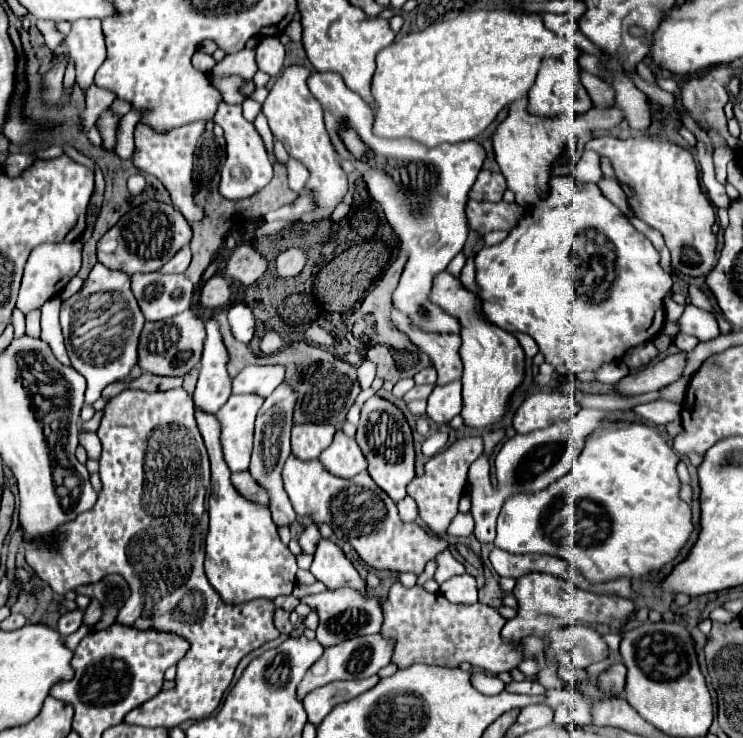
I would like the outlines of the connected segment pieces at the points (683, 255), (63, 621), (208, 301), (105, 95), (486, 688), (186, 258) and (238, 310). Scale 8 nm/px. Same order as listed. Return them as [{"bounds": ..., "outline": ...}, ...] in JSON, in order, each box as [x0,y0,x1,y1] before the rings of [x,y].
[{"bounds":[585,134,717,276],"outline":[[[649,134],[627,140],[613,136],[593,138],[585,144],[585,150],[593,150],[601,158],[611,160],[615,176],[627,194],[635,216],[663,234],[673,268],[687,276],[707,276],[717,262],[717,240],[711,232],[711,226],[715,224],[715,208],[699,186],[699,172],[691,152],[663,136]]]},{"bounds":[57,612,81,636],"outline":[[[67,612],[59,618],[57,630],[61,636],[69,636],[69,634],[77,632],[79,626],[81,626],[81,612]]]},{"bounds":[201,274,231,308],"outline":[[[215,274],[209,278],[201,290],[201,306],[203,308],[221,308],[229,304],[231,288],[229,288],[229,274]]]},{"bounds":[82,86,115,132],"outline":[[[89,86],[83,90],[85,95],[85,109],[82,113],[83,132],[89,130],[95,125],[98,117],[101,115],[101,108],[109,108],[109,104],[115,100],[113,94],[107,90],[101,90],[97,86]]]},{"bounds":[471,672,505,694],"outline":[[[471,672],[471,684],[483,694],[501,694],[505,690],[505,684],[497,676],[485,672]]]},{"bounds":[161,246,191,274],"outline":[[[185,246],[185,248],[181,248],[181,250],[175,254],[175,258],[171,258],[171,260],[161,268],[161,272],[163,272],[163,274],[179,274],[179,272],[185,272],[187,266],[189,266],[189,262],[191,262],[191,250],[189,250],[189,246]]]},{"bounds":[227,304,255,342],"outline":[[[233,304],[227,310],[227,320],[229,320],[229,326],[231,326],[233,336],[239,342],[249,342],[253,338],[255,318],[253,318],[251,310],[245,304]]]}]

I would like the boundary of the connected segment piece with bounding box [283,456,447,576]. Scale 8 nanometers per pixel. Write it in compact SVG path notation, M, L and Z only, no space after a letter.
M289 458L283 468L285 492L299 516L311 516L313 522L333 524L333 532L339 540L349 542L359 558L375 570L413 572L421 574L429 560L447 550L447 542L439 536L431 536L419 524L405 524L397 514L395 502L369 478L367 472L357 474L353 480L343 480L329 474L319 460L301 462Z

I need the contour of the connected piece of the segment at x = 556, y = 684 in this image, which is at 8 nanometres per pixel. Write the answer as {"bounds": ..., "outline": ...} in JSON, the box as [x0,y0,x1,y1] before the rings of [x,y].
{"bounds":[537,664,567,688],"outline":[[[549,664],[547,668],[543,668],[537,676],[541,678],[539,682],[541,682],[545,688],[565,688],[565,686],[567,686],[567,682],[559,678],[557,668],[555,668],[555,666],[551,666],[551,664]]]}

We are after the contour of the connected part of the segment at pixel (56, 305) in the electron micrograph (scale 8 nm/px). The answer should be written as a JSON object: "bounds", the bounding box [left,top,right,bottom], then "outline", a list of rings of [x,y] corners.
{"bounds":[41,298,69,364],"outline":[[[49,298],[43,308],[41,308],[41,338],[51,346],[53,354],[61,358],[61,362],[69,364],[69,358],[65,354],[63,346],[63,336],[61,336],[61,326],[59,326],[59,308],[61,308],[61,298]]]}

